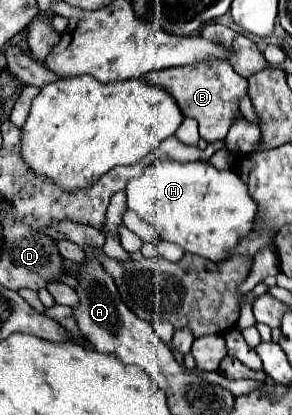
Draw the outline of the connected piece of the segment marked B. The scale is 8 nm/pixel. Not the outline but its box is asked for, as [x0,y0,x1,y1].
[143,61,247,143]

